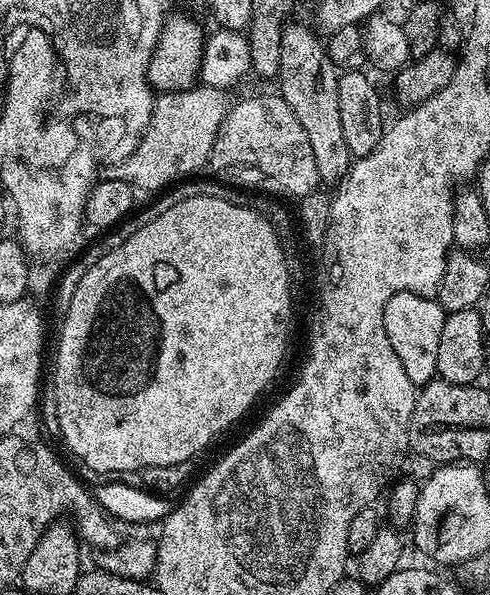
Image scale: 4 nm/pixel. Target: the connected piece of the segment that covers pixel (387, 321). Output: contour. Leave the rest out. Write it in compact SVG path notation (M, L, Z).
M414 292L391 294L387 306L383 306L383 330L387 330L387 342L391 342L391 350L395 350L399 363L413 384L424 386L437 376L439 337L443 334L446 315L433 296L420 296Z

